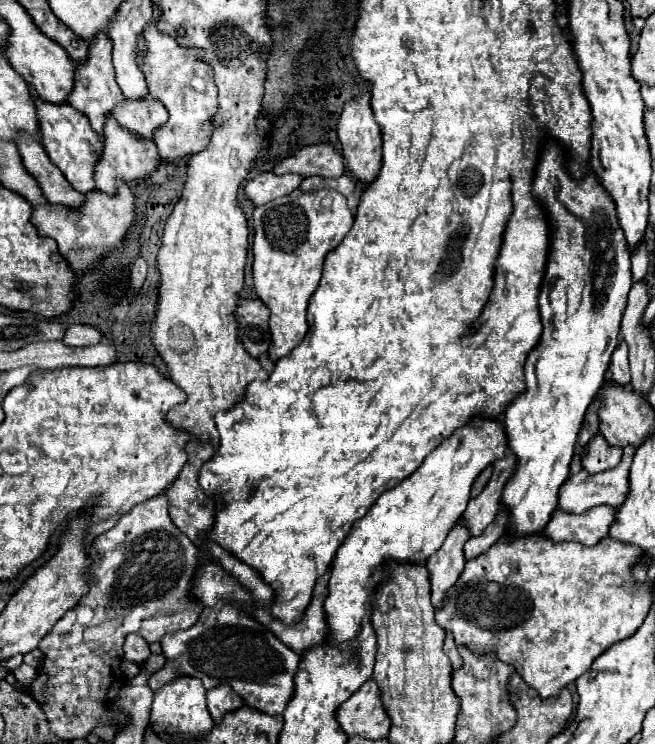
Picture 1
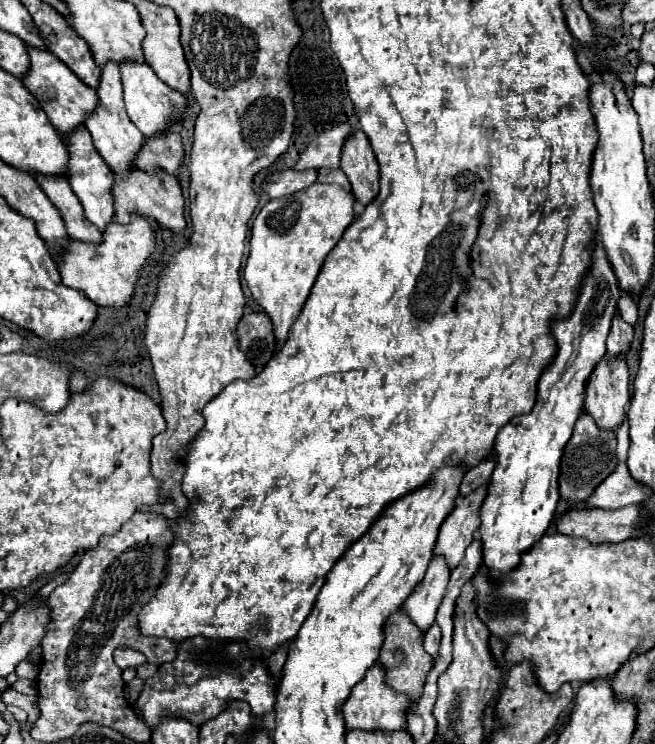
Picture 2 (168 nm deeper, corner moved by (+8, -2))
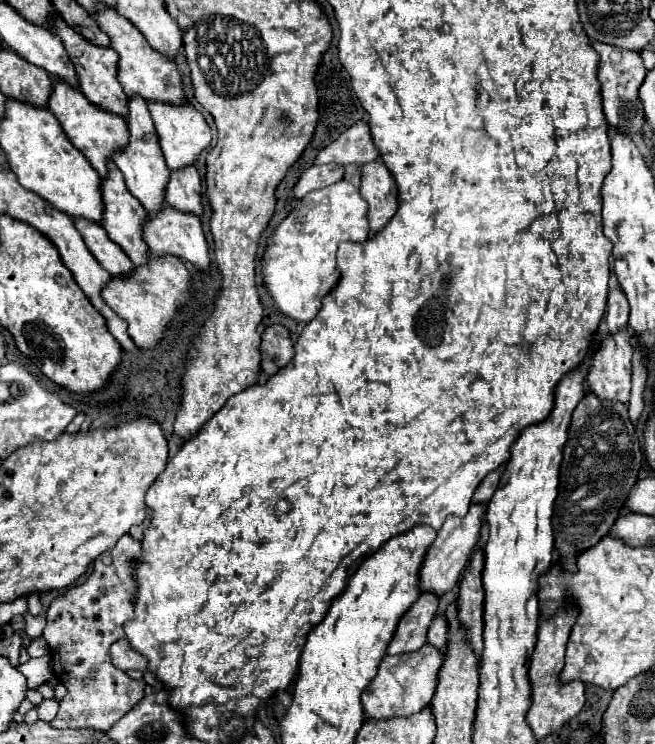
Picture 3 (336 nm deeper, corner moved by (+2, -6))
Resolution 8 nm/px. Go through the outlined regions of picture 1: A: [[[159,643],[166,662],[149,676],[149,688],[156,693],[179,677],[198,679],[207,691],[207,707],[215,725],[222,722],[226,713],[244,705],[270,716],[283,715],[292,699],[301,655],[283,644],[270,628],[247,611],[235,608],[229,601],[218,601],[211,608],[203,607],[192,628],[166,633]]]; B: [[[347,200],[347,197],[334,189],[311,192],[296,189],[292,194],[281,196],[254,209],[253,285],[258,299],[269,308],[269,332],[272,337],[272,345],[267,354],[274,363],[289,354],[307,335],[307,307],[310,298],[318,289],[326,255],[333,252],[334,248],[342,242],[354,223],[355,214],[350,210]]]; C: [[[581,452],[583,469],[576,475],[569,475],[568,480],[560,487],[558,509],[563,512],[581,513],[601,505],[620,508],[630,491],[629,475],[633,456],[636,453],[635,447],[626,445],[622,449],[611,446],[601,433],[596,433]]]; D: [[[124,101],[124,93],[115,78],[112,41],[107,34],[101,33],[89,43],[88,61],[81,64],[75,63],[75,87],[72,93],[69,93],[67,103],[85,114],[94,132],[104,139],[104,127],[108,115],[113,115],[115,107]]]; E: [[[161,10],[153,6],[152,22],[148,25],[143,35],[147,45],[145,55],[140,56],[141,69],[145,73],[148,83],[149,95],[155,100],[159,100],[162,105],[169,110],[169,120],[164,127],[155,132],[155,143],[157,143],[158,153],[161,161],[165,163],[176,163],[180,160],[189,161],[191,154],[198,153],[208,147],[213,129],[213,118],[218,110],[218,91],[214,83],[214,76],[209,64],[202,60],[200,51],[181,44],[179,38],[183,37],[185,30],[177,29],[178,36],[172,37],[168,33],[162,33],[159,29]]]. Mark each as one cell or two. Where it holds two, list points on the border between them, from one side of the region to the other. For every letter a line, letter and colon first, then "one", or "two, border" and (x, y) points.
A: two, border (207, 691), (215, 685), (226, 683), (246, 704)
B: one
C: two, border (623, 449), (620, 460), (613, 467), (593, 474), (585, 471), (583, 468)
D: one
E: one

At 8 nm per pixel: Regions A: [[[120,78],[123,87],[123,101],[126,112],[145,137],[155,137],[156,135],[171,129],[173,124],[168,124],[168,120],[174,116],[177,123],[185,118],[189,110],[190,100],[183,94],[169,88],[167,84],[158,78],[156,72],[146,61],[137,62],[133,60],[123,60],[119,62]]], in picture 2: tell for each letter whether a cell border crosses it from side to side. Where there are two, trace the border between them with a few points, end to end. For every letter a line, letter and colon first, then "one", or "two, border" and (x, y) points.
A: one

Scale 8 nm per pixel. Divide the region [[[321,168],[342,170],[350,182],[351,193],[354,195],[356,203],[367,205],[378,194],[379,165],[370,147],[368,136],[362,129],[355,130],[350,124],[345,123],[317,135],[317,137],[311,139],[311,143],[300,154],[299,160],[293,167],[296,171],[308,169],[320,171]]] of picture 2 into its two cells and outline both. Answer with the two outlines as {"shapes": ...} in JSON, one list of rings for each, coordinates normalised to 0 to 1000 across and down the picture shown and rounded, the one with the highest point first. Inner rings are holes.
{"shapes":[[[[519,167],[475,187],[475,192],[458,207],[456,215],[447,224],[452,230],[490,226],[518,227],[521,202],[527,185],[539,176],[531,167]]],[[[551,173],[527,185],[518,227],[528,234],[544,273],[560,276],[579,257],[579,222],[565,190]]]]}

